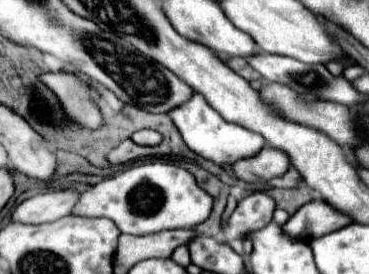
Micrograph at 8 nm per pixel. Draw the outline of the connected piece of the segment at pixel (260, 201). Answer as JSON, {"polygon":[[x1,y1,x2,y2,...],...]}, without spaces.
{"polygon":[[252,193,248,197,244,197,238,207,234,209,226,229,224,229,224,237,226,241,232,239,244,239,246,233,256,231,256,227,264,227,266,223,270,223,274,213,274,199,266,193]]}

